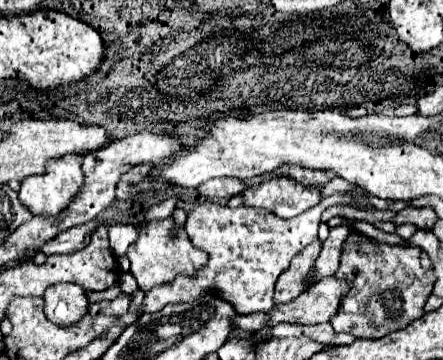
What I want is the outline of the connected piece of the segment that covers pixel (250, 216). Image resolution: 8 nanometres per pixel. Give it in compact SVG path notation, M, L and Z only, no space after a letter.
M341 192L339 194L333 194L324 200L322 200L316 207L304 211L302 215L298 217L292 217L292 219L282 219L282 217L276 217L274 213L266 211L266 209L258 209L258 207L236 207L236 209L230 209L228 205L218 205L218 203L202 203L198 205L194 211L188 213L188 221L186 221L186 233L190 237L190 241L204 249L208 253L208 263L206 267L202 267L196 275L196 279L188 279L184 275L176 277L174 283L168 283L168 285L158 285L156 289L150 289L146 293L146 299L144 299L144 313L156 313L160 311L164 305L168 303L182 303L182 301L194 301L202 291L210 289L210 291L216 291L222 299L230 301L234 305L234 309L240 313L240 315L246 315L246 313L256 313L256 311L264 311L268 313L268 309L272 309L272 293L274 293L274 283L276 283L276 277L288 269L292 257L296 253L300 253L306 245L310 245L312 241L318 239L318 225L320 225L320 217L322 213L330 207L330 205L342 205L342 206L354 206L354 199L348 195L348 193Z

